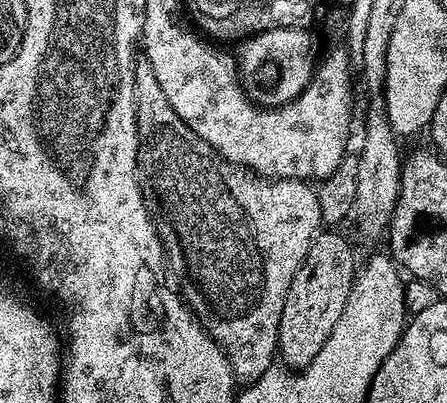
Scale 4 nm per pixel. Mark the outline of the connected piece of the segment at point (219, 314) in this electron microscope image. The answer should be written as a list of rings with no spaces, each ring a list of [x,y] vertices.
[[[143,56],[137,57],[134,64],[134,96],[136,97],[138,140],[140,141],[136,157],[136,175],[140,177],[140,189],[144,191],[144,200],[150,204],[151,213],[154,215],[156,231],[160,233],[160,243],[164,246],[164,261],[167,269],[173,279],[176,277],[180,281],[178,293],[188,305],[189,310],[202,323],[204,331],[223,348],[224,355],[228,357],[228,363],[232,365],[232,375],[236,377],[237,383],[257,382],[273,366],[274,359],[278,354],[276,337],[282,320],[286,292],[290,288],[292,278],[296,275],[297,268],[302,264],[310,244],[322,230],[316,190],[313,187],[308,187],[311,185],[307,181],[299,178],[261,178],[259,174],[245,170],[243,166],[235,166],[232,162],[227,162],[214,147],[206,144],[206,140],[202,140],[198,136],[198,132],[194,132],[187,126],[182,120],[182,116],[178,116],[178,112],[174,112],[174,108],[170,108],[170,100],[166,100],[166,92],[162,92],[162,87],[154,76],[154,68],[150,68],[150,60]]]

